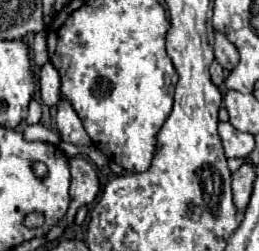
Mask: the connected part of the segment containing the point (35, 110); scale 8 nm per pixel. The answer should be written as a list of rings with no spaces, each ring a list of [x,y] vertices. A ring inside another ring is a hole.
[[[33,98],[29,103],[28,115],[25,121],[28,125],[38,123],[41,119],[41,115],[42,115],[41,105],[35,98]]]

